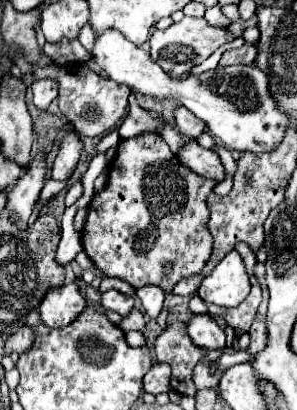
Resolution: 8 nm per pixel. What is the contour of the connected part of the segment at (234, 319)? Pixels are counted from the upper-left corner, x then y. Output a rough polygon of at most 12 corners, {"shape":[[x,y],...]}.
{"shape":[[254,273],[252,291],[232,309],[210,305],[210,315],[220,315],[230,327],[248,331],[262,291]]}

